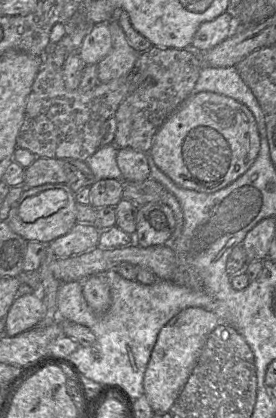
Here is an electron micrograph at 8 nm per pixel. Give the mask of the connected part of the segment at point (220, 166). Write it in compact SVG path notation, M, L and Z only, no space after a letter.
M214 92L190 95L158 129L150 154L156 166L178 186L203 193L216 192L243 175L260 150L252 112L242 103Z

